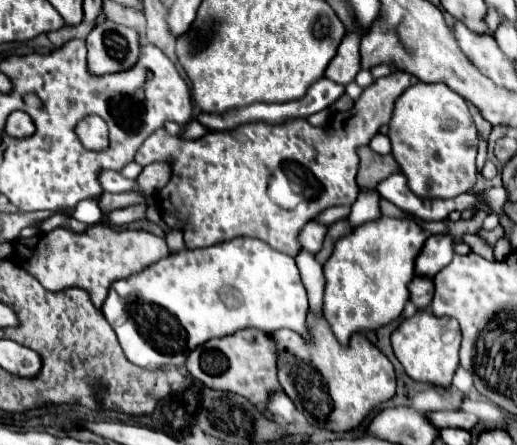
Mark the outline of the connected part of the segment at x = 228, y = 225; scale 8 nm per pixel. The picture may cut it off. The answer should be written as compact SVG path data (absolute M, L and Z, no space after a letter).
M403 70L375 80L367 90L363 90L353 110L335 114L331 118L329 128L315 128L305 118L291 118L279 126L271 126L267 122L247 122L235 130L207 132L199 140L181 140L159 128L143 142L135 162L141 166L151 162L167 162L171 166L173 202L165 202L165 206L171 208L167 212L173 212L183 222L187 248L203 248L237 236L253 236L283 254L297 256L301 252L299 232L311 218L329 206L347 206L355 202L359 194L355 184L355 174L359 168L359 146L369 144L381 126L391 122L395 100L417 82L419 78Z

